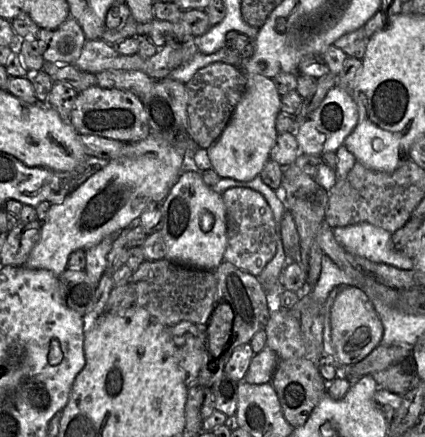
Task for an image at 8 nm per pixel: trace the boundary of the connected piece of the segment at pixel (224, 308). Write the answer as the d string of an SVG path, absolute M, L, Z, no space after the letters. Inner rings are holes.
M221 302L213 310L207 325L207 349L213 357L219 357L229 343L233 319L233 309L227 302Z

